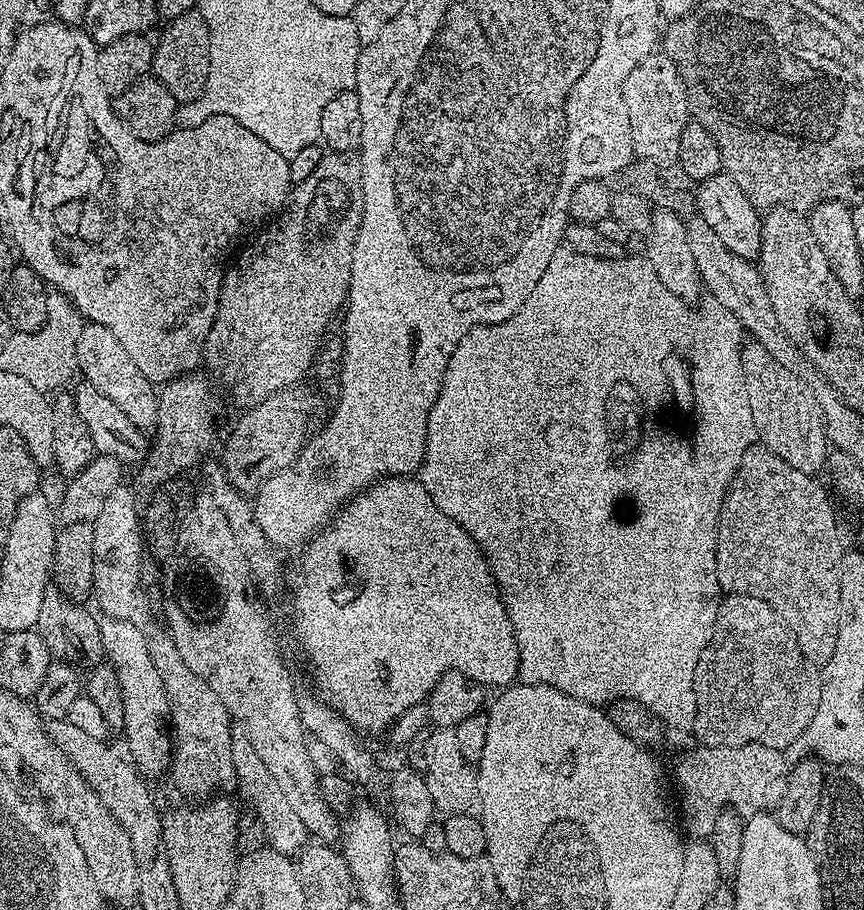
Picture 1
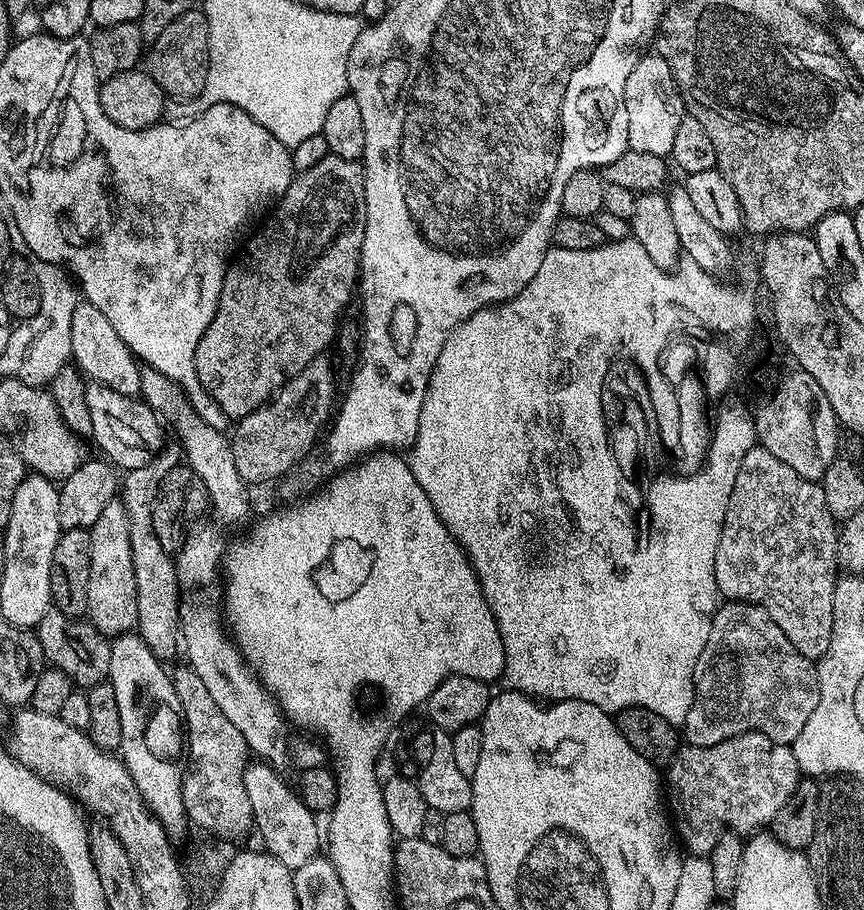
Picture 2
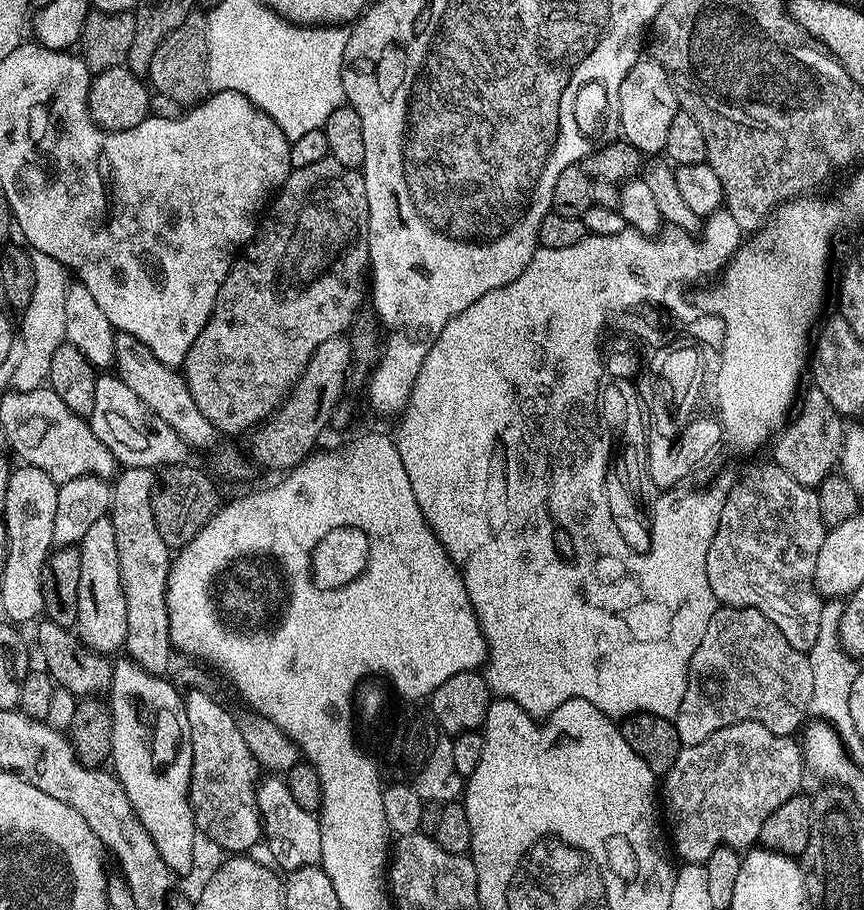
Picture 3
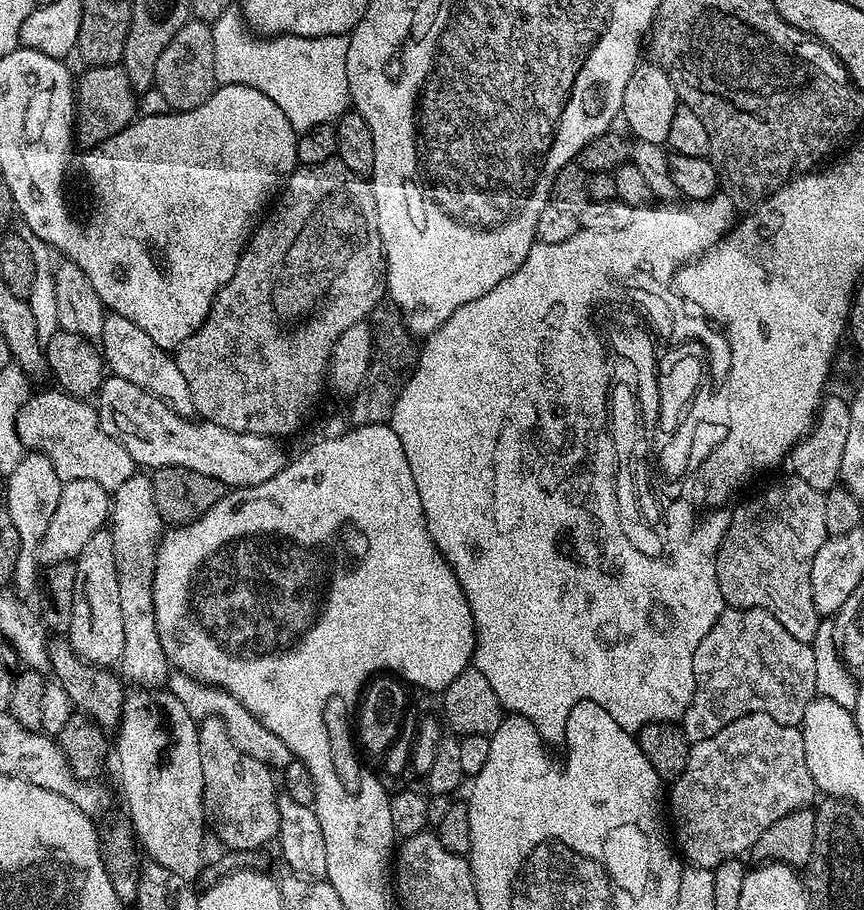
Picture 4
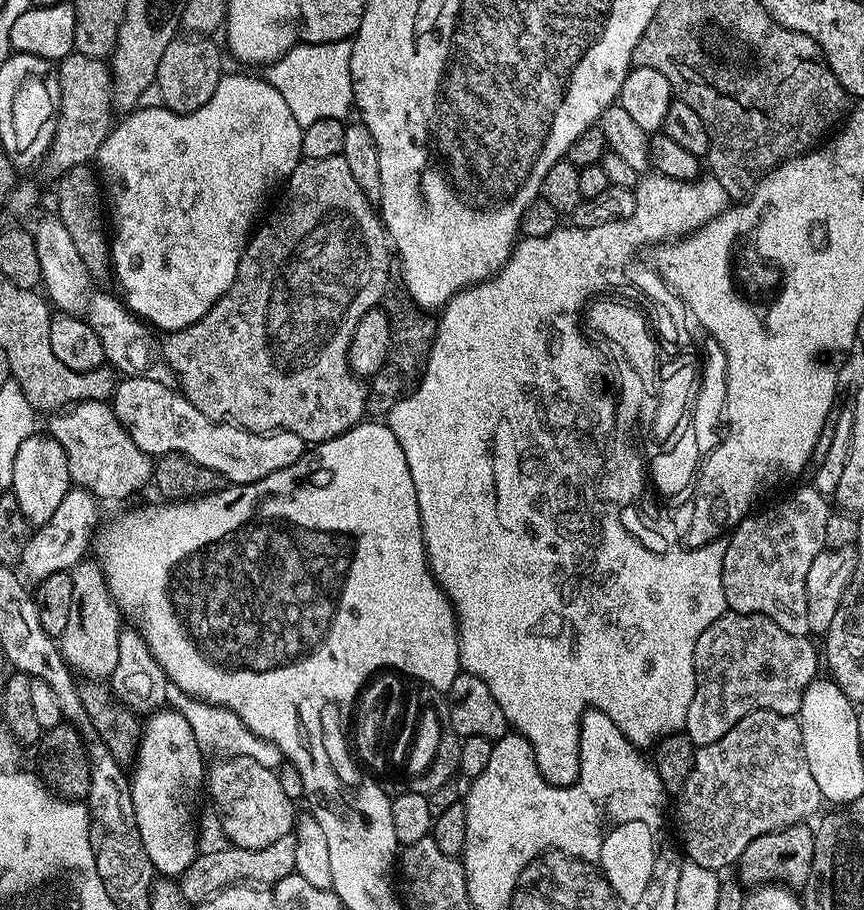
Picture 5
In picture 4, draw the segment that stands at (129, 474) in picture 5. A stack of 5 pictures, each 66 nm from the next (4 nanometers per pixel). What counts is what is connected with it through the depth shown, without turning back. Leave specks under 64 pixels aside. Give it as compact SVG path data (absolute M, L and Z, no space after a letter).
M63 390L29 395L16 415L16 433L25 449L40 452L54 466L61 482L86 478L98 482L109 494L126 478L137 475L138 466L122 442L118 442L100 424L100 414L87 399L69 396Z

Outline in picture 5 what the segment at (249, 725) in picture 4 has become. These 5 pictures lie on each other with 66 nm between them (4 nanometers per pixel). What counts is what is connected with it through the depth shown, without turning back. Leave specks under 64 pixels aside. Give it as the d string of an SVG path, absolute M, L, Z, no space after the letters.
M169 683L164 704L171 711L182 714L182 718L186 718L190 730L194 730L194 738L198 742L201 752L205 754L215 753L218 758L229 756L253 758L254 762L259 762L272 771L278 769L284 761L281 751L273 743L258 738L258 734L254 734L246 726L246 722L242 722L242 718L238 718L238 714L234 714L217 704L194 698L190 694L186 694L186 690L182 690L176 684Z

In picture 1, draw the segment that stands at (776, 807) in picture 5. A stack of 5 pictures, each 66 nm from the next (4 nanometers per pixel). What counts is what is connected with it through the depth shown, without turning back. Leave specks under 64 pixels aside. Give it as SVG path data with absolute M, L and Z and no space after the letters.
M747 743L738 747L706 747L696 746L696 749L686 753L676 764L676 782L682 798L680 802L680 817L683 831L691 839L709 839L714 830L718 813L730 809L747 818L762 812L770 812L780 804L785 790L785 779L788 777L788 763L783 751L770 747L768 744Z

